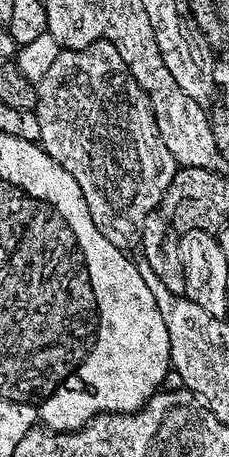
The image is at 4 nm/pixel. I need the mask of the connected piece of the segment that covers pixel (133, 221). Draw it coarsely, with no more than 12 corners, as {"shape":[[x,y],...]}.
{"shape":[[114,43],[61,49],[39,140],[95,229],[141,242],[179,164]]}

